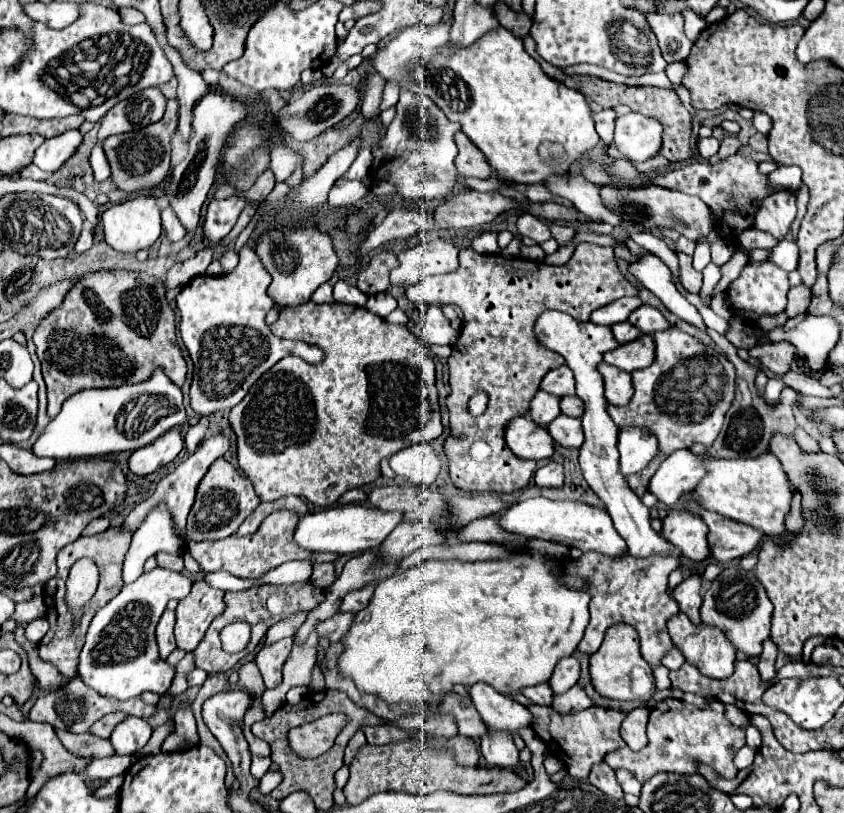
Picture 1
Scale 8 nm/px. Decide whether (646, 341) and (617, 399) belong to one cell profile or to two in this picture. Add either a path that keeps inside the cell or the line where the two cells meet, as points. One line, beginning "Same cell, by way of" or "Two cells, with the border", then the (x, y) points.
Two cells, with the border (604, 361), (607, 364), (612, 364), (613, 366), (616, 366), (617, 368), (624, 370), (625, 372), (631, 373)

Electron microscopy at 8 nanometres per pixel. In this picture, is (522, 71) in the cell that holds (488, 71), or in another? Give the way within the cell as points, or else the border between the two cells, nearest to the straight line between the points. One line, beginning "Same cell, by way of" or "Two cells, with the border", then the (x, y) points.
Same cell, by way of (505, 68)

